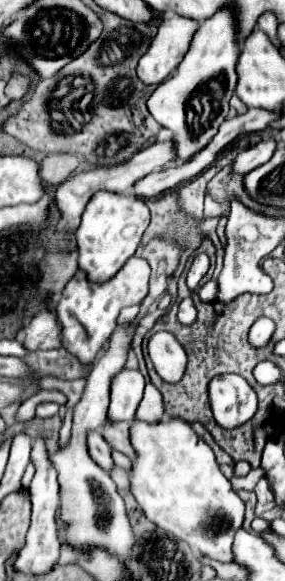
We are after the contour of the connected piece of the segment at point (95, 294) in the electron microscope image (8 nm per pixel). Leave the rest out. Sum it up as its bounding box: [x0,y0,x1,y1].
[57,257,149,363]

